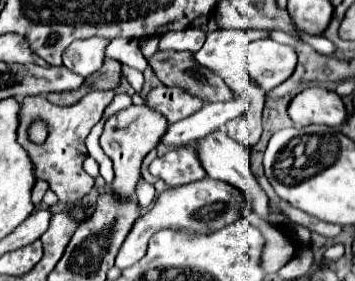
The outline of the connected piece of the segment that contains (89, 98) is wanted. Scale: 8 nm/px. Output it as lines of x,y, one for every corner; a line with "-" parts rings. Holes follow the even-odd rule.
111,90
89,92
89,94
85,94
83,100
79,100
73,106
55,106
47,98
41,98
41,96
27,96
27,98
19,100
17,142
29,154
35,178
49,182
49,186
57,194
59,202
75,204
85,194
89,194
89,190
93,188
95,180
83,170
83,160
87,158
85,138
91,132
91,128
101,120
101,114
109,102
111,102
-
33,120
45,120
49,126
47,144
43,144
43,146
31,144
27,138
27,128

